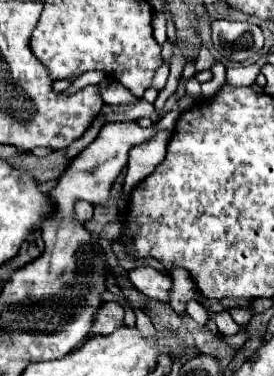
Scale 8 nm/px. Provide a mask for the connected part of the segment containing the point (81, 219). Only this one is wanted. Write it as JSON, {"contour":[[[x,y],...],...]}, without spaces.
{"contour":[[[76,201],[74,203],[74,215],[76,215],[76,221],[80,225],[84,225],[86,221],[90,221],[92,219],[92,213],[94,213],[92,203],[88,203],[88,201]]]}

